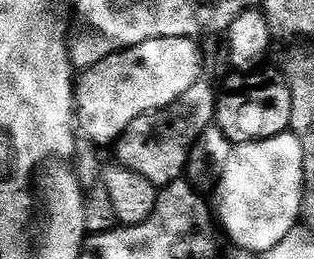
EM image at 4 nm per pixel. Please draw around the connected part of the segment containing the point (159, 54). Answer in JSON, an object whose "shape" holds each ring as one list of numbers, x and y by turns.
{"shape":[[160,37,139,43,130,49,121,49,112,53,107,59,95,63,95,67,84,70,75,81,75,111,85,123,92,144,112,146,139,119,139,115,154,113,156,109,166,109,175,103,197,81,202,80,201,49,192,37]]}

